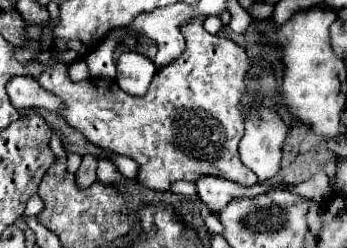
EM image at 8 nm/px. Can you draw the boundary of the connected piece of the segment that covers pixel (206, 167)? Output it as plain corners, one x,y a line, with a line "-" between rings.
193,20
181,26
181,32
187,40
185,52
165,68
159,68
147,94
145,96
129,96
125,94
115,80
109,78
87,78
81,82
73,82
67,76
67,66
59,64
47,68
39,78
39,86
57,94
63,100
63,110
59,112
61,118
75,130
79,130
91,144
111,150
115,154
133,158
139,162
139,176
137,180
151,188
151,190
169,190
169,186
177,180
195,182
199,176
219,176
225,180
233,180
241,186
257,184
257,176
241,162
237,146
243,138
243,116
237,108
245,84
243,76
249,68
249,58
241,46
225,36
209,34
201,20

